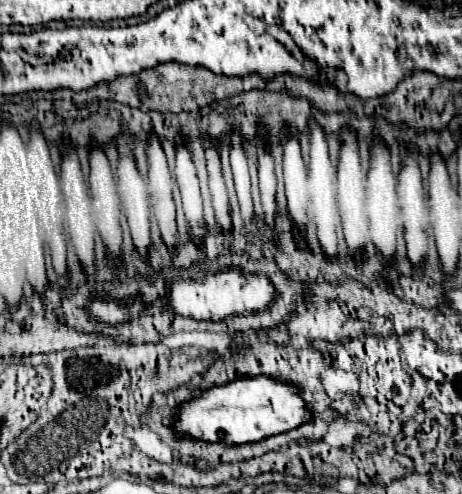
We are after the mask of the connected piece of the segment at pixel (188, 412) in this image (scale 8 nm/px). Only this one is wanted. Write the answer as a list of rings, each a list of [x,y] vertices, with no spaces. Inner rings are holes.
[[[260,375],[252,379],[236,379],[222,387],[212,387],[204,391],[202,397],[182,403],[174,429],[182,435],[190,435],[202,441],[224,441],[230,445],[240,445],[290,431],[306,421],[310,421],[310,411],[300,397],[300,389],[296,385],[286,385],[272,377]]]

